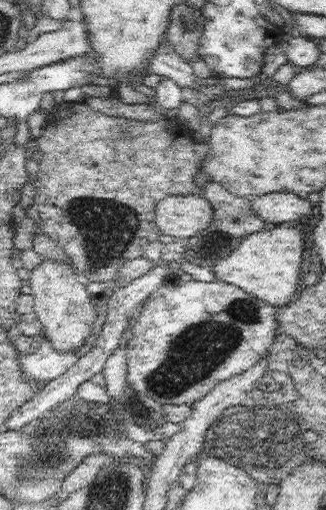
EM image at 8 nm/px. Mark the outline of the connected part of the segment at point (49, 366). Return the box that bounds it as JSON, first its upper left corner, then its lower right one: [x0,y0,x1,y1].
[20,335,80,385]

